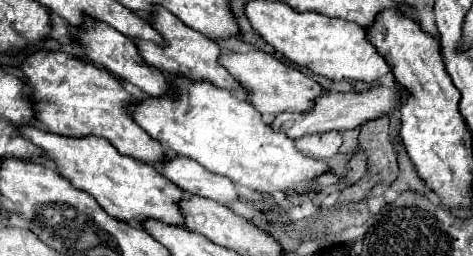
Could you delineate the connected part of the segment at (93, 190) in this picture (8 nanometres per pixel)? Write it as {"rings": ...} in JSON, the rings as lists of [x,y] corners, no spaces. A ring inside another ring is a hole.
{"rings":[[[19,125],[17,131],[33,145],[37,145],[45,153],[45,159],[51,161],[73,187],[93,195],[109,215],[121,221],[133,219],[141,223],[145,219],[157,219],[173,225],[183,225],[183,217],[179,213],[179,201],[183,197],[183,191],[167,177],[163,177],[153,165],[119,153],[109,141],[95,135],[65,137],[43,131],[35,125]]]}

